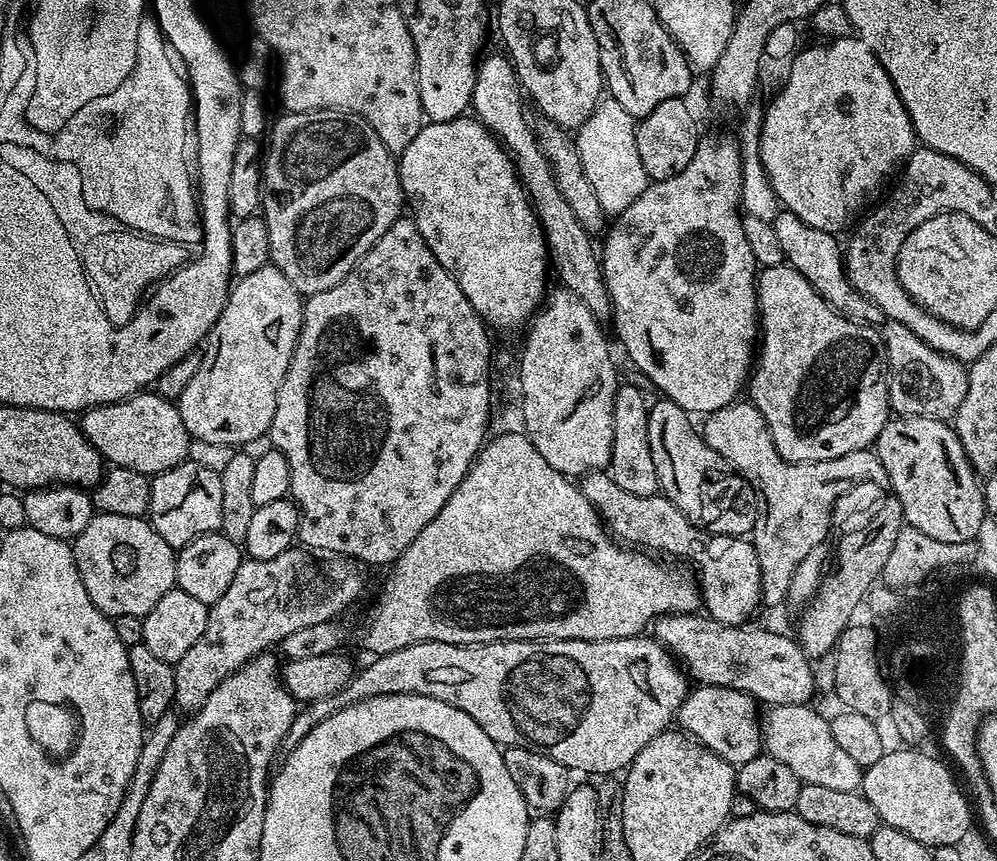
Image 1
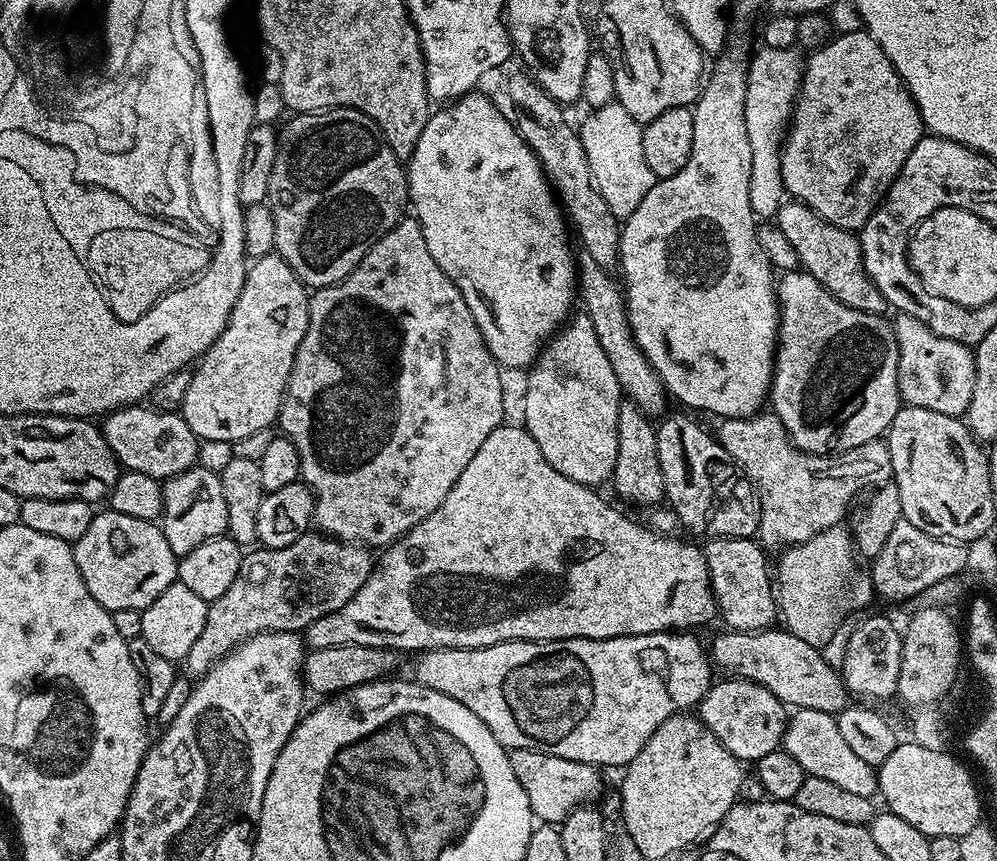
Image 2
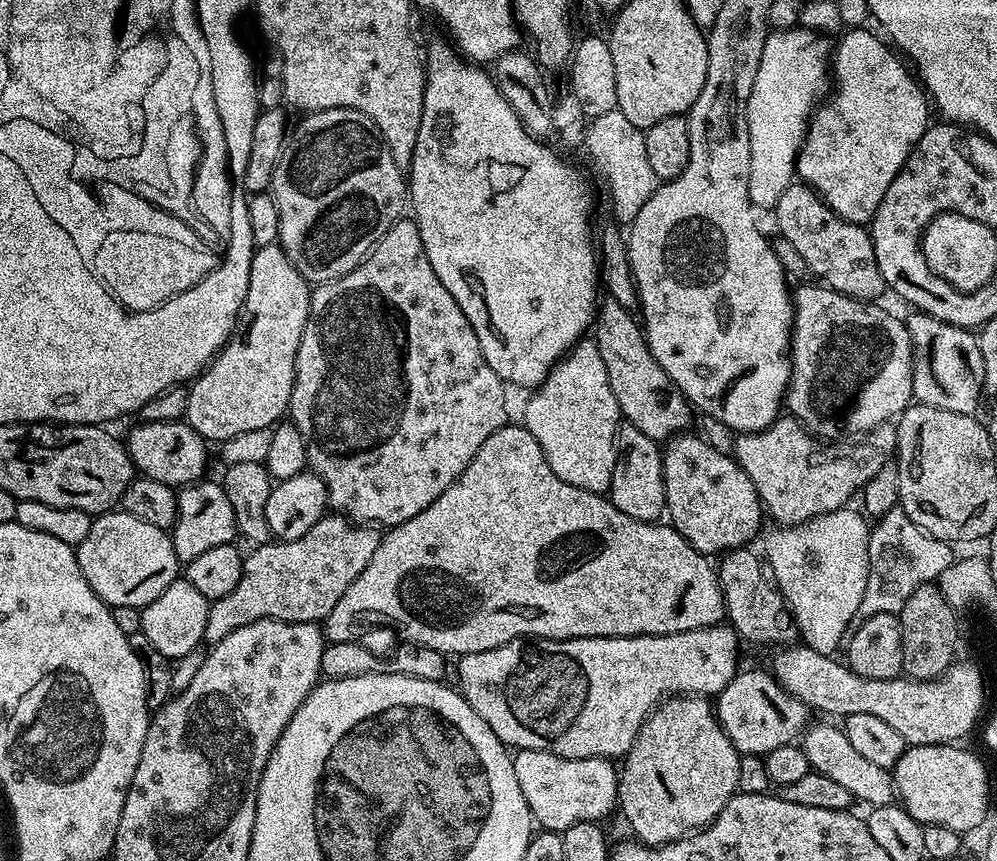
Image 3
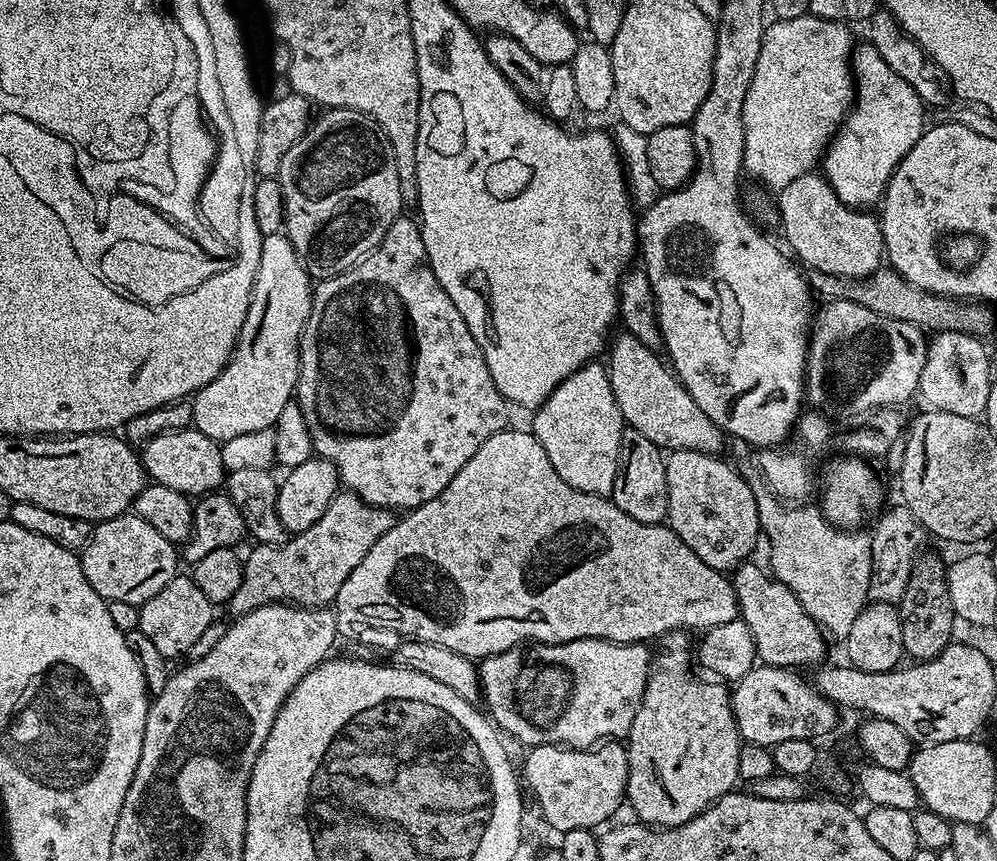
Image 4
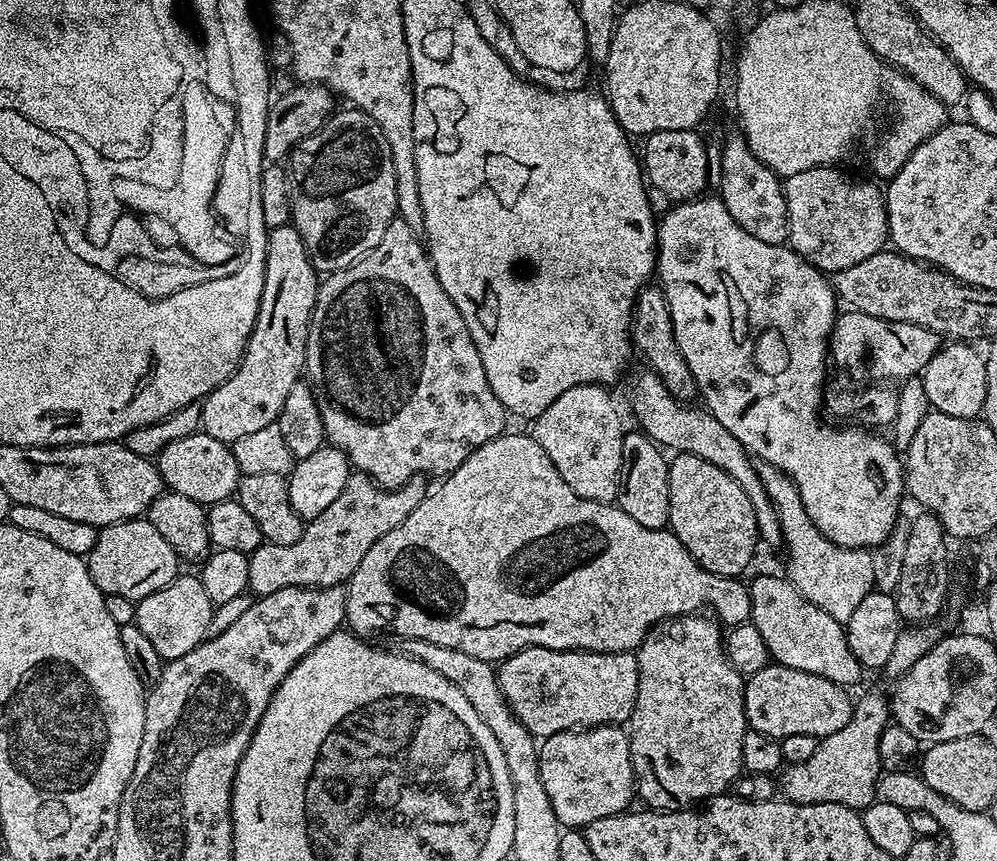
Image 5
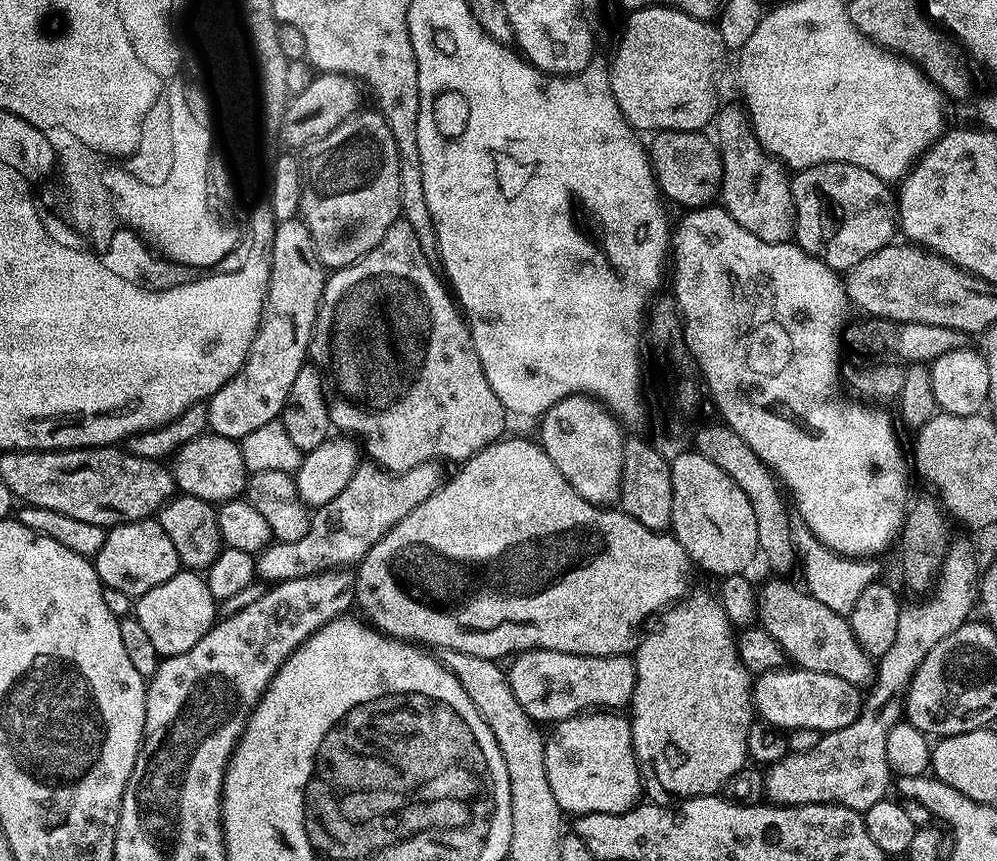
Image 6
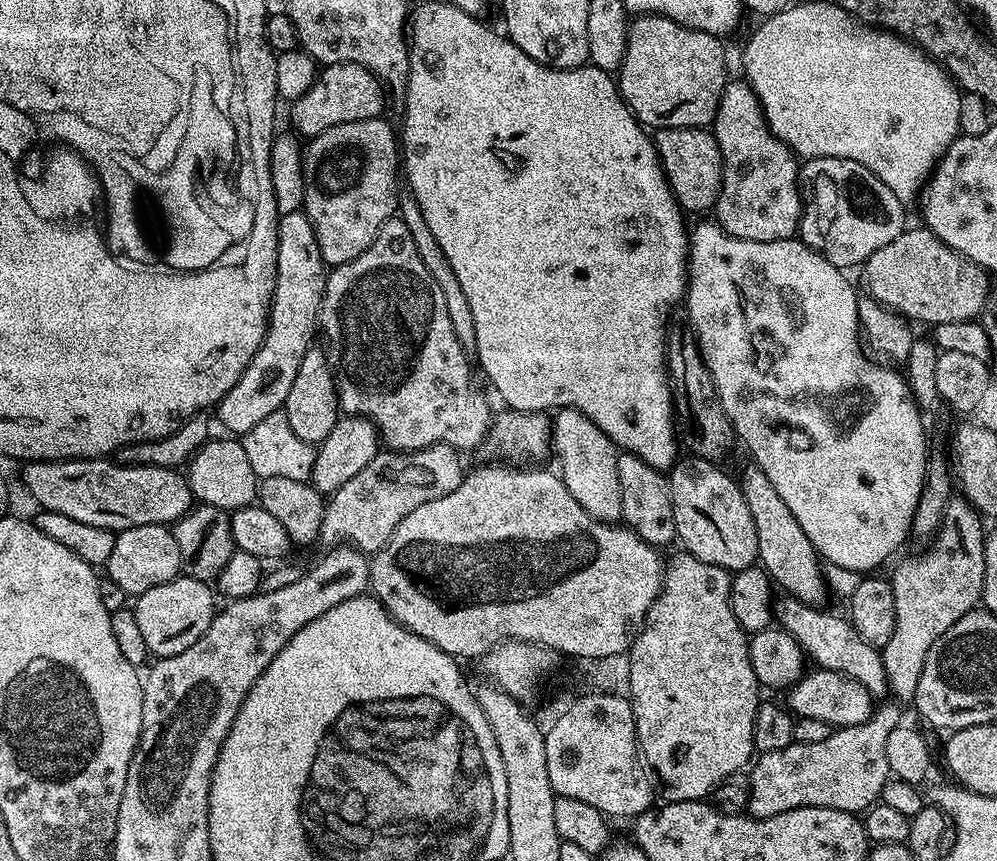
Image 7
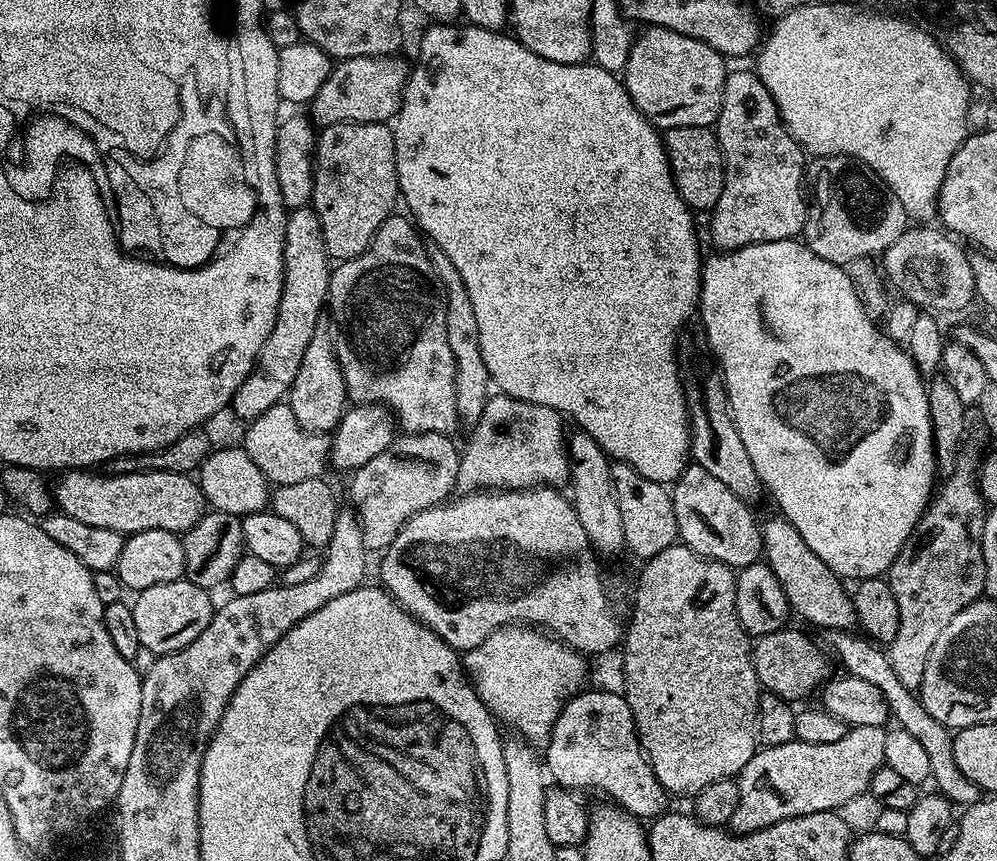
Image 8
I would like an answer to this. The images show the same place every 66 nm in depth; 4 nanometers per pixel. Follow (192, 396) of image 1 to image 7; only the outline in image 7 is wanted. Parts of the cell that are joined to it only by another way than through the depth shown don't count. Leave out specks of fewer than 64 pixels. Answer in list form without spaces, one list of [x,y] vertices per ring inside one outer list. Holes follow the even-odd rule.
[[[301,210],[281,216],[276,251],[276,286],[272,291],[272,309],[268,312],[268,333],[254,354],[252,364],[246,366],[242,378],[234,382],[218,405],[220,420],[232,431],[229,433],[245,434],[254,430],[254,426],[267,415],[283,409],[286,394],[290,394],[290,386],[294,386],[298,366],[302,366],[302,358],[313,347],[312,335],[318,332],[325,279],[326,265],[308,215]]]

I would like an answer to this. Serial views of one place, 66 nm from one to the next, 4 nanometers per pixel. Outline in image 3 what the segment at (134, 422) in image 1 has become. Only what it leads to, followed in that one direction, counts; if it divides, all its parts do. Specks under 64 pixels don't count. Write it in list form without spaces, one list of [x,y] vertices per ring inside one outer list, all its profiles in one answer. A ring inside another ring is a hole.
[[[175,420],[149,424],[140,422],[137,425],[126,439],[126,447],[132,467],[140,476],[149,476],[154,482],[163,484],[187,486],[205,475],[209,445],[189,424]]]

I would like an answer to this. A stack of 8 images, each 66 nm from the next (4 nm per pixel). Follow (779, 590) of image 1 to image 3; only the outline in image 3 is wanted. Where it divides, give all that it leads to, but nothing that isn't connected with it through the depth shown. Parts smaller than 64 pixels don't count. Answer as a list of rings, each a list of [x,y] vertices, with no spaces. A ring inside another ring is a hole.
[[[784,414],[761,432],[737,435],[734,459],[742,470],[746,470],[750,482],[754,482],[763,511],[767,515],[769,512],[777,525],[785,526],[805,523],[815,516],[845,507],[848,499],[855,492],[857,495],[864,484],[895,457],[896,446],[897,432],[890,422],[878,425],[855,442],[821,446],[817,437],[800,425],[799,420]]]

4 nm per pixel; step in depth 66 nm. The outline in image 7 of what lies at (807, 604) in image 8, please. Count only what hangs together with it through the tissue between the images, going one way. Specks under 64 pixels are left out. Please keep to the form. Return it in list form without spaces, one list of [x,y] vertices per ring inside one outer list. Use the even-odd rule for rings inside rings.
[[[754,462],[749,463],[749,468],[738,476],[738,483],[758,530],[758,560],[763,571],[768,573],[777,589],[784,588],[780,590],[798,598],[798,602],[823,605],[823,600],[830,596],[825,569],[815,546],[810,538],[806,538],[806,530],[802,530],[802,526],[798,526],[798,518],[790,514],[790,506],[786,506],[786,501],[778,494],[778,490],[774,490],[770,478],[766,478],[766,474],[762,474]]]

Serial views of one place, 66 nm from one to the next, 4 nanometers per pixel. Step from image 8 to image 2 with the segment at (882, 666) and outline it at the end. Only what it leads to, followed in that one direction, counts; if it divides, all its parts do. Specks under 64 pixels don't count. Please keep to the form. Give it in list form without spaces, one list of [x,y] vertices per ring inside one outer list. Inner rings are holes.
[[[717,536],[705,544],[708,545],[703,545],[702,551],[710,570],[719,619],[724,619],[733,632],[758,632],[769,627],[777,619],[778,607],[773,589],[768,589],[770,570],[768,574],[765,549],[746,536]]]

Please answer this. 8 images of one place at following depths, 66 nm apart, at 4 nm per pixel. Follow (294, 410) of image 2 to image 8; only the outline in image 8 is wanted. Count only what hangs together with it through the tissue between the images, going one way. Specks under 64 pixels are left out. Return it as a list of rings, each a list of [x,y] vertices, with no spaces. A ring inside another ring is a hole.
[[[388,216],[362,254],[341,260],[331,269],[326,308],[329,313],[332,311],[330,320],[338,333],[336,357],[352,404],[385,404],[391,408],[399,427],[408,434],[452,434],[461,419],[454,398],[454,353],[446,340],[444,287],[438,274],[434,274],[434,266],[430,266],[421,233],[415,223],[404,216]]]

